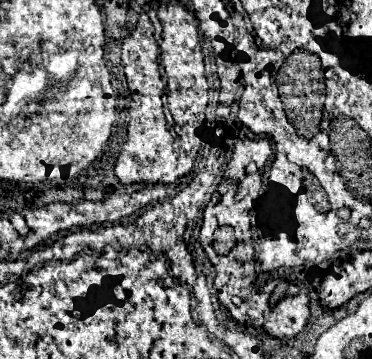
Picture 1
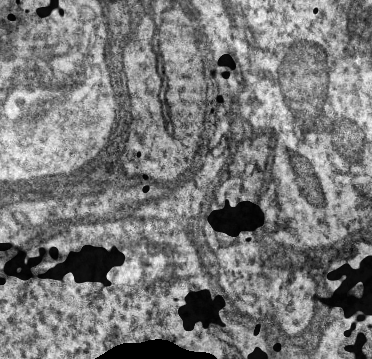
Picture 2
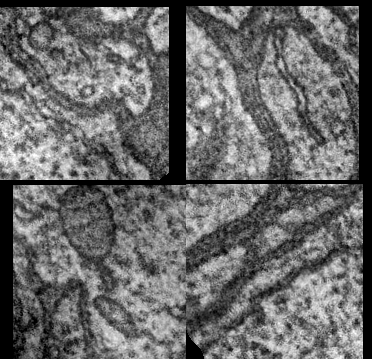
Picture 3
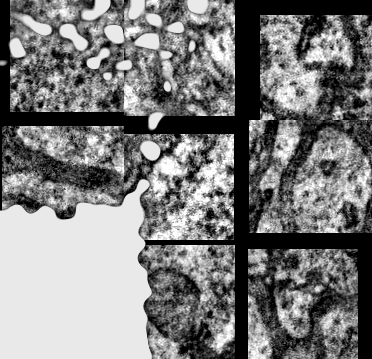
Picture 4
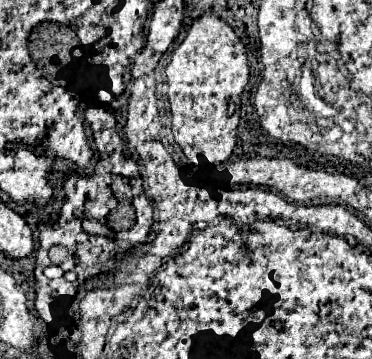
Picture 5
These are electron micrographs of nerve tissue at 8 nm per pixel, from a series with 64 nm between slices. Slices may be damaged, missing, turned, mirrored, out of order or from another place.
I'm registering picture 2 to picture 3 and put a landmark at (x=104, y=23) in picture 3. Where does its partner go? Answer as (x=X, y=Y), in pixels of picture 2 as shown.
(x=294, y=236)

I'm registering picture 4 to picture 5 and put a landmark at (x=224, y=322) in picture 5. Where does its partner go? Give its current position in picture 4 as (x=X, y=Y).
(x=209, y=216)

